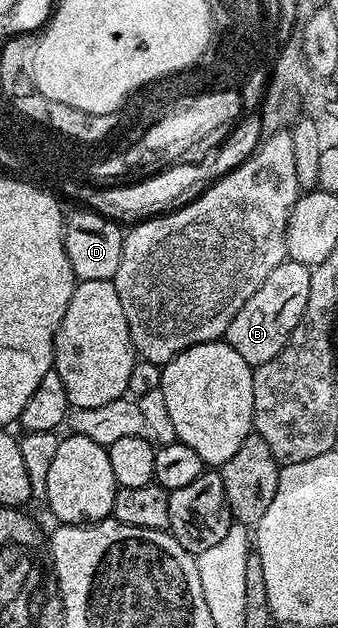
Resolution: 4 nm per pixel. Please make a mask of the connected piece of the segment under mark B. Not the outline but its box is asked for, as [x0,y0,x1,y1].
[226,258,311,366]

